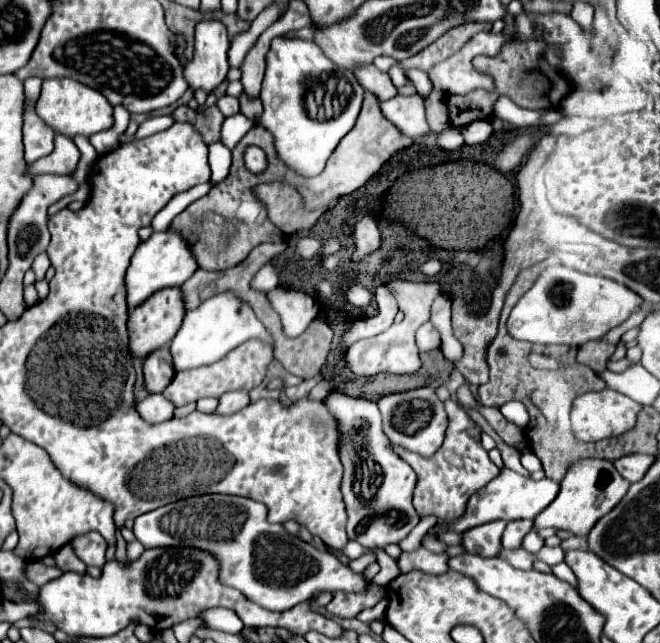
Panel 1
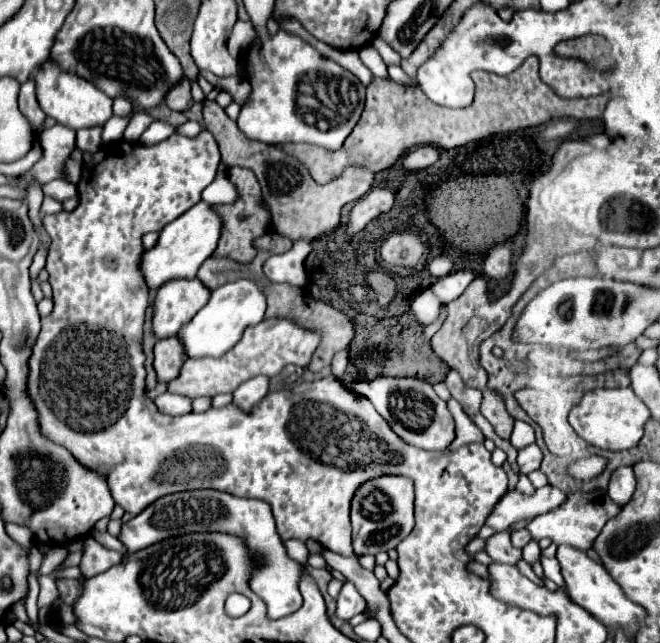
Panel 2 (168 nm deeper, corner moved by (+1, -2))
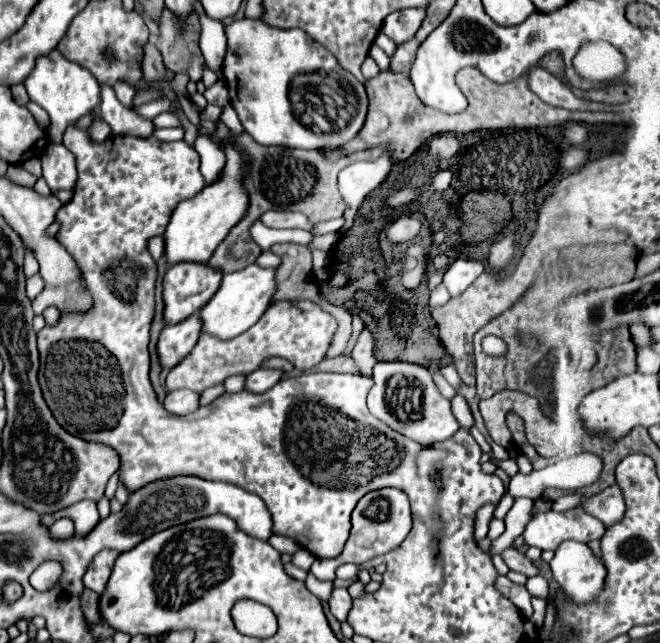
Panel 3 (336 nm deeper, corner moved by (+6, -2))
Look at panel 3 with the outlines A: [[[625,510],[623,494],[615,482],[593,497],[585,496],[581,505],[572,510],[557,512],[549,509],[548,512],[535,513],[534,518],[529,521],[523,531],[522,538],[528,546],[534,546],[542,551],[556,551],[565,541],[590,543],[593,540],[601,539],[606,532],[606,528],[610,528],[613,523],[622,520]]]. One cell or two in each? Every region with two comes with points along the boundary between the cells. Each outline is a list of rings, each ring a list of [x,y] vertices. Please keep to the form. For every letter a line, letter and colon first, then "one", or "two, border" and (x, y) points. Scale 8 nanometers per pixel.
A: two, border (579, 505), (590, 515), (598, 519), (605, 528)

